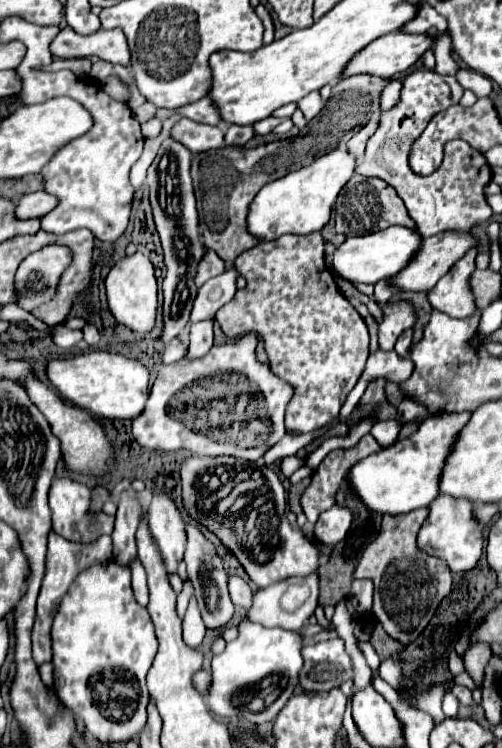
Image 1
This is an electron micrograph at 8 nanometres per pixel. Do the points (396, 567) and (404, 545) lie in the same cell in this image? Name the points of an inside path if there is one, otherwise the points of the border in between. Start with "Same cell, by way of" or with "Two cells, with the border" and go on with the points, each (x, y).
Same cell, by way of (406, 557)

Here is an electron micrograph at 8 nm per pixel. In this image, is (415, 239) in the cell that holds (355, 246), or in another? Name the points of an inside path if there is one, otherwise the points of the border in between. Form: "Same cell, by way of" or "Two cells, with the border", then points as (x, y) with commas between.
Same cell, by way of (385, 250)

